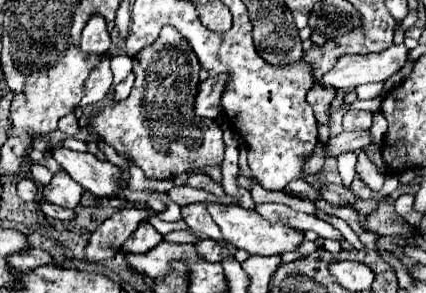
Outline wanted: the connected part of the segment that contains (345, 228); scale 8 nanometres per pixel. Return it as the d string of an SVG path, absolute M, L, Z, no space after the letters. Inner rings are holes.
M319 210L316 216L328 223L331 223L335 228L339 229L345 239L353 245L356 249L362 249L363 244L360 242L358 235L353 232L350 226L342 219L335 217L333 215L326 214L325 212Z

